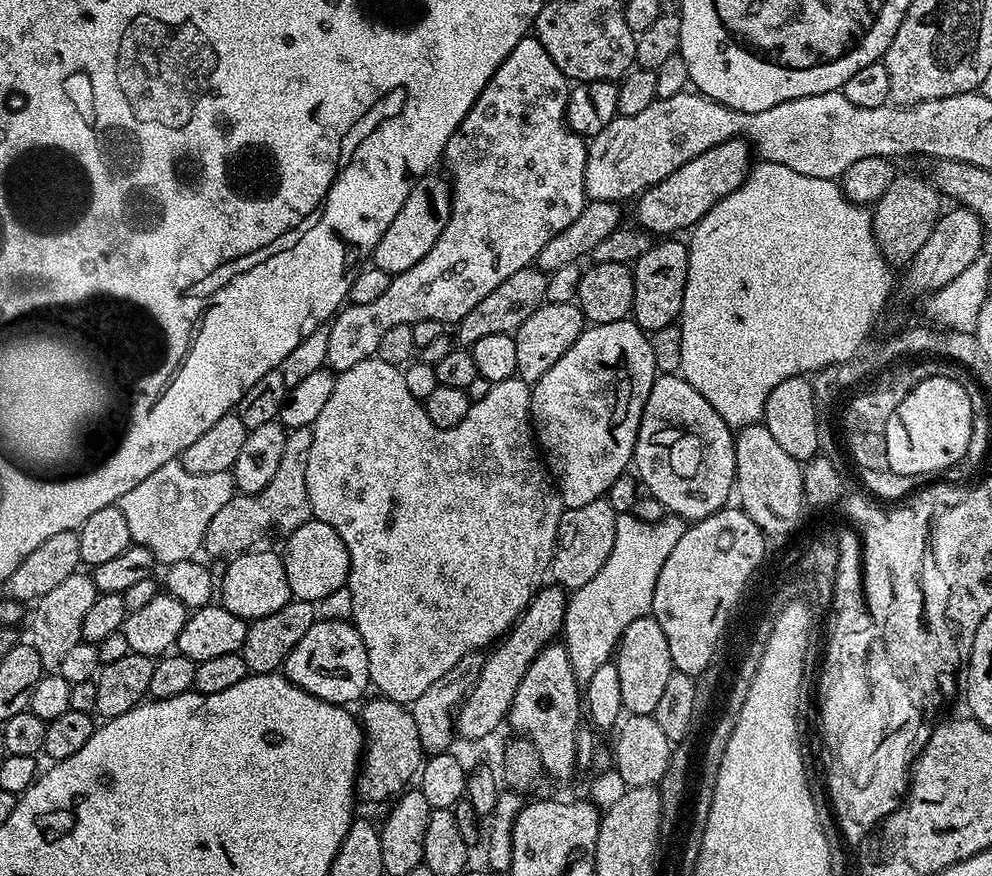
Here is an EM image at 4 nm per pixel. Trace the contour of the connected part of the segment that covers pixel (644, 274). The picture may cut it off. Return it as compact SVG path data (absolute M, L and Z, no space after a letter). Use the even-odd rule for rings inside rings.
M660 238L638 258L632 268L634 278L634 302L631 319L645 334L651 334L663 327L675 325L680 319L682 298L686 290L688 273L688 245L680 238Z

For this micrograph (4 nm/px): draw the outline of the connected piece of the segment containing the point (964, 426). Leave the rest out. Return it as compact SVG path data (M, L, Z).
M951 375L928 377L916 385L898 402L896 409L886 422L886 458L888 470L902 475L916 475L927 478L931 472L944 472L952 468L972 446L972 407L963 383L951 380Z

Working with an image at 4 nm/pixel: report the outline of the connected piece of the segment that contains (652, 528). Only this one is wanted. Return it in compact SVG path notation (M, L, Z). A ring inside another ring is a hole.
M632 512L617 515L614 526L614 550L610 558L602 562L602 570L586 582L586 586L575 589L568 597L568 609L564 619L562 643L570 654L577 680L587 682L594 670L613 659L620 635L634 622L634 618L649 615L652 610L654 586L670 550L678 546L686 527L685 521L671 514L665 520L639 520Z

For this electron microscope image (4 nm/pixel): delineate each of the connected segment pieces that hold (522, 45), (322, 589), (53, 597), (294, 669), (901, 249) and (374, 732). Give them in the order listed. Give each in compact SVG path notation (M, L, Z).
M532 34L523 36L518 42L518 46L514 46L514 50L510 50L510 54L498 66L494 78L490 78L490 82L486 82L482 94L476 99L474 106L466 114L466 118L462 118L458 130L454 130L450 142L444 148L442 160L445 165L448 163L449 173L447 172L447 175L450 177L452 190L452 217L446 222L446 230L442 230L438 242L434 242L434 246L430 246L430 254L426 254L426 258L422 258L422 262L410 266L410 270L399 272L397 276L391 277L386 292L376 302L366 305L349 303L347 306L341 307L340 311L332 317L327 325L330 338L327 367L331 371L339 374L350 370L350 366L354 366L358 362L373 359L382 334L385 334L386 330L392 326L412 325L422 322L423 319L459 322L463 316L470 314L470 310L474 310L474 306L478 306L478 302L482 302L482 298L486 298L486 294L490 294L490 290L494 290L502 282L506 282L506 278L510 278L510 274L529 267L542 250L542 246L546 246L546 242L550 242L550 238L554 238L554 234L562 234L562 230L566 230L566 226L570 226L570 222L574 222L574 218L578 218L578 214L582 214L586 203L584 171L588 157L588 144L585 137L579 136L577 132L568 127L566 113L569 99L570 81L564 77L562 70L558 70L558 66L554 66L550 54L546 54L542 42Z
M313 518L298 526L298 530L287 533L285 540L288 541L282 547L282 555L286 582L290 582L290 590L295 599L321 602L347 585L350 554L346 550L346 542L342 542L334 526Z
M77 570L54 587L54 590L50 590L44 597L35 601L32 609L36 609L33 612L31 609L30 619L27 621L29 624L26 640L34 646L34 650L38 650L38 658L42 658L45 673L57 671L62 666L66 654L74 646L81 644L82 621L86 618L86 610L94 606L97 595L91 575L84 573L83 576L83 571Z
M317 619L316 624L306 630L302 642L298 642L294 650L290 650L284 660L282 672L290 682L314 694L314 698L322 702L352 706L352 703L370 688L368 651L355 624L344 620Z
M898 174L886 186L886 194L878 198L872 213L872 233L884 259L893 266L907 265L922 250L930 230L934 230L937 220L942 215L942 197L932 185L931 179L920 176Z
M374 696L365 704L360 721L365 732L365 750L358 778L359 793L374 802L389 801L407 789L423 765L418 727L405 705L381 696Z

